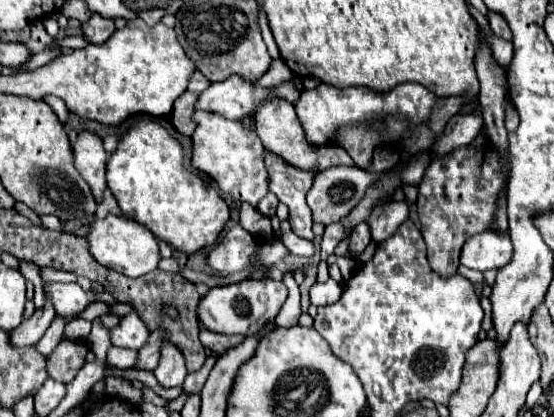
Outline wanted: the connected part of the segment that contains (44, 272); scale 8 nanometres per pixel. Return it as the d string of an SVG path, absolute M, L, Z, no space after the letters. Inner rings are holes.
M40 267L39 273L45 282L77 282L75 273L57 270L53 267Z

